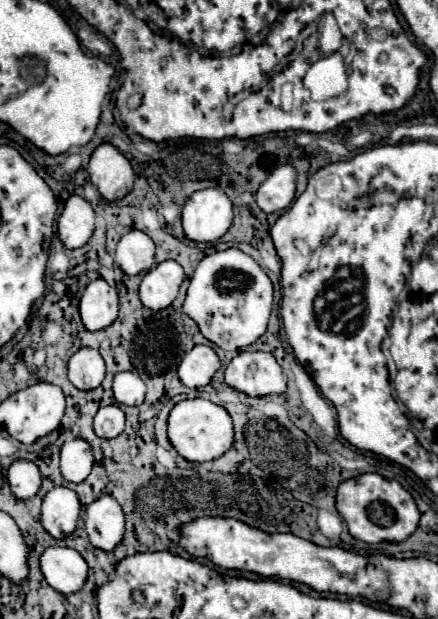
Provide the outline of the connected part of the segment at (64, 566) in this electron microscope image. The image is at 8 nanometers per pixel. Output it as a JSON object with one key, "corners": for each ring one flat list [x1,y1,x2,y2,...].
{"corners":[[46,548,40,556,40,568,46,582,62,594,80,592,88,578,86,560,72,548]]}

